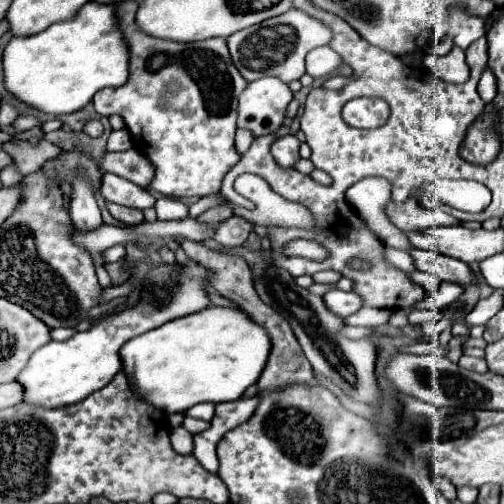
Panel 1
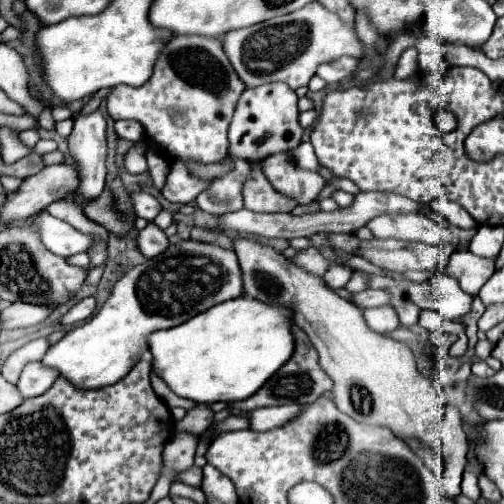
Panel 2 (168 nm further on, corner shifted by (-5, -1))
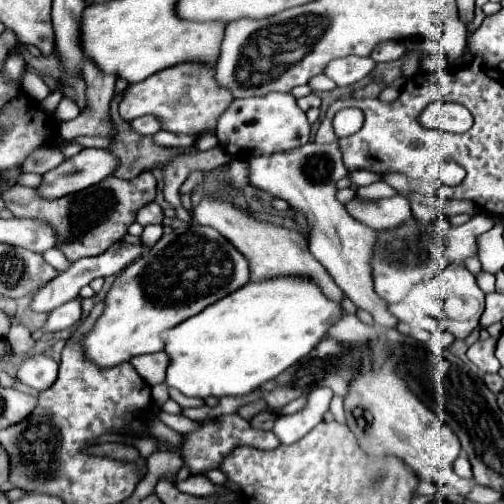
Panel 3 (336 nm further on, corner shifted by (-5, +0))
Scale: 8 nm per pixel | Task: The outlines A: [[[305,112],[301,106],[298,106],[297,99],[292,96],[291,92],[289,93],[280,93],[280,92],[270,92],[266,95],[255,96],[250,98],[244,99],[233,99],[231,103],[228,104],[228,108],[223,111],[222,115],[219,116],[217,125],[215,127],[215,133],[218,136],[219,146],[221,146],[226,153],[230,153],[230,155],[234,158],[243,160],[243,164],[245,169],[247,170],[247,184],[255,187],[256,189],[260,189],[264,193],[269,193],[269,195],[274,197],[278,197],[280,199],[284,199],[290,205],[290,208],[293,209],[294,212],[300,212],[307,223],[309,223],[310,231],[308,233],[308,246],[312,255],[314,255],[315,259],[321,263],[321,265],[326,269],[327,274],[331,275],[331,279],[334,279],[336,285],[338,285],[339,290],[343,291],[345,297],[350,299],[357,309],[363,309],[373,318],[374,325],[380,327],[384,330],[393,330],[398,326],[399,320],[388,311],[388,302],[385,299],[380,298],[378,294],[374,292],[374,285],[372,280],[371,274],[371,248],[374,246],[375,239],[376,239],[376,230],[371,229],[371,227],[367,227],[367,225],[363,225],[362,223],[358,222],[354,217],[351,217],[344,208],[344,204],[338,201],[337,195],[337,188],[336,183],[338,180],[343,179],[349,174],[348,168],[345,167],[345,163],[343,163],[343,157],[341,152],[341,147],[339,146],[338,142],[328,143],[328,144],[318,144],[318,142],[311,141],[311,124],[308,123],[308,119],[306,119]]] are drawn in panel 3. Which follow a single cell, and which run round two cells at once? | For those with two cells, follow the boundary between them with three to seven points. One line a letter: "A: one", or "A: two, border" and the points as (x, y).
A: two, border (310, 141), (285, 151), (250, 155), (243, 160)

